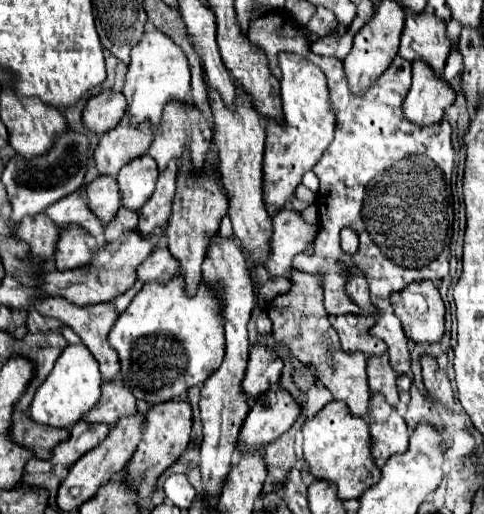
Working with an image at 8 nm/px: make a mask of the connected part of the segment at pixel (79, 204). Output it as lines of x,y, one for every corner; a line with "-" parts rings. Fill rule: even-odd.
79,193
67,195
65,199
59,199
51,207
43,211
59,229
67,229
69,225
83,227
89,235
93,235
97,241
103,241
103,225
101,221
89,211
85,199

